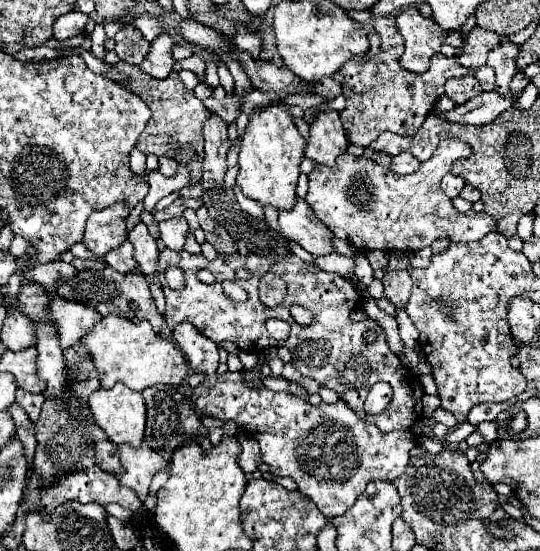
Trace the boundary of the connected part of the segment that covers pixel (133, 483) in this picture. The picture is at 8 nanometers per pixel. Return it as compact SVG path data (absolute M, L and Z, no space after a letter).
M142 442L138 447L125 444L124 451L122 449L120 452L120 461L126 469L124 474L118 476L120 484L132 488L142 502L148 496L148 488L154 474L158 474L162 468L168 466L166 458L154 452L146 442Z

